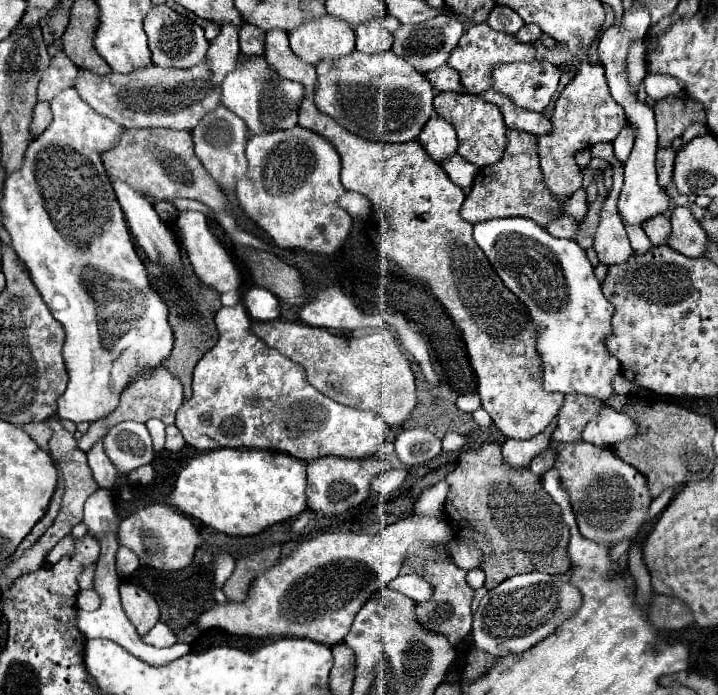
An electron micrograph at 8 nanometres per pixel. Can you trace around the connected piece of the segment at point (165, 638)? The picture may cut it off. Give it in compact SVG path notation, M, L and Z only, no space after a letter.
M157 622L147 634L141 634L141 640L145 644L151 644L151 646L157 646L157 648L165 648L165 646L173 646L177 642L175 634L163 624L163 622Z

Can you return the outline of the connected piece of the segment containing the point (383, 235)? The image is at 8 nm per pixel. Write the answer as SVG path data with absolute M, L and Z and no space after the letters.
M305 96L305 100L301 102L299 124L325 136L337 148L343 160L341 184L345 186L345 190L359 192L373 202L379 222L379 246L383 254L399 264L409 276L423 278L437 300L443 304L447 314L453 318L453 322L461 328L469 362L477 376L481 406L493 418L493 424L501 430L503 436L515 440L529 440L535 434L543 432L559 414L559 408L563 406L563 394L549 394L543 390L543 360L539 360L535 344L535 324L527 308L523 308L523 302L519 302L517 296L499 280L487 256L473 242L471 222L459 216L461 204L465 200L463 190L449 180L445 170L427 156L417 140L405 144L383 144L359 138L343 130L335 120L331 120L331 116L319 112L309 96Z

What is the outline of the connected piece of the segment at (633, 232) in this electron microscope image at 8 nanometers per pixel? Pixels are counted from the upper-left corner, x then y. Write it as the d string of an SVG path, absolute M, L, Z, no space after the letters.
M623 220L623 226L627 226L627 236L631 240L631 248L635 252L647 252L651 248L651 242L647 238L647 234L641 230L641 228L631 228L625 220Z

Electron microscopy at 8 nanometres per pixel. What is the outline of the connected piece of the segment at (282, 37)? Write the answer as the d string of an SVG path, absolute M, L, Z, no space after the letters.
M269 30L265 40L265 58L283 78L297 80L305 86L307 94L315 92L315 66L299 60L295 52L291 52L287 42L287 32Z

